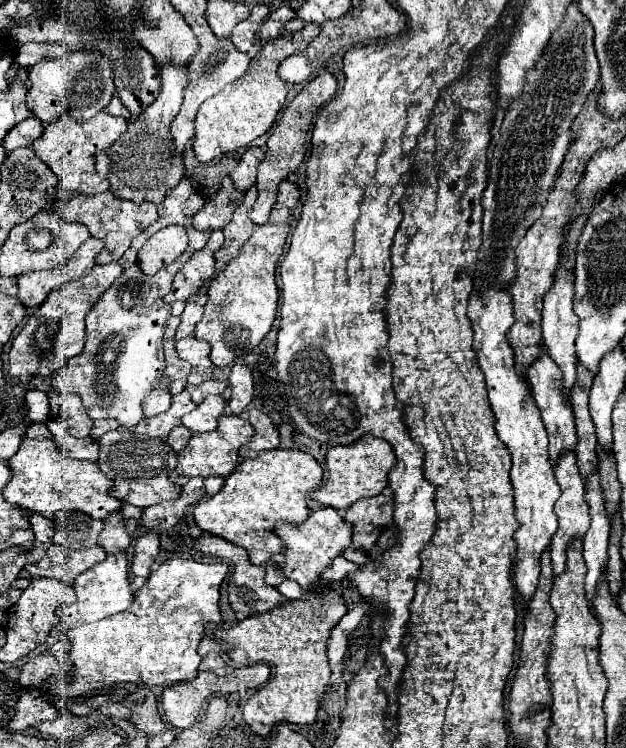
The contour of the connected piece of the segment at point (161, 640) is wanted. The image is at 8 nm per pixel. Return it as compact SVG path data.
M167 559L163 561L155 571L151 571L147 583L135 593L135 599L131 603L131 607L127 611L121 611L119 615L111 615L103 621L97 621L97 623L83 623L83 625L77 625L73 629L67 631L67 637L69 637L69 643L71 643L71 649L69 649L69 675L71 675L71 683L65 685L64 682L49 681L48 693L52 696L59 696L61 698L77 698L81 695L87 695L89 691L93 689L103 689L103 687L111 687L113 683L119 683L119 681L131 681L131 683L147 683L147 685L167 685L167 683L177 683L177 681L187 681L187 679L195 679L197 675L197 667L199 667L199 655L197 655L197 645L205 633L205 629L209 625L215 625L211 623L213 619L209 617L217 617L217 623L221 623L221 613L219 613L219 587L221 587L221 581L225 579L227 575L227 565L225 563L211 563L211 565L203 565L203 563L197 563L197 561L189 561L189 559Z

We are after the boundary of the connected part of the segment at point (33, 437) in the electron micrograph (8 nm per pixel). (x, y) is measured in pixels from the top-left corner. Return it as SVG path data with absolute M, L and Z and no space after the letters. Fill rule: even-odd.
M43 423L29 425L19 451L9 459L9 467L11 481L3 489L3 495L13 505L21 505L37 513L73 509L83 511L93 519L105 519L111 511L117 511L121 507L121 503L109 495L111 479L101 473L97 463L63 457L61 451L57 451L57 445Z

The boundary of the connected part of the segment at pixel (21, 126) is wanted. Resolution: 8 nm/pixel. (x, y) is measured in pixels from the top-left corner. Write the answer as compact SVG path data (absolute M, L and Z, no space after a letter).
M29 117L29 119L17 123L17 127L7 133L3 147L5 147L7 153L11 153L13 149L31 145L41 133L43 133L43 123L37 117Z

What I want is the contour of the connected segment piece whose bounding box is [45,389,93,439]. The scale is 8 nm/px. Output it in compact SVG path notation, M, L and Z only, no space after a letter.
M57 389L45 391L49 397L49 419L59 419L69 425L69 433L73 437L85 439L93 427L93 419L87 415L79 395L65 395Z

